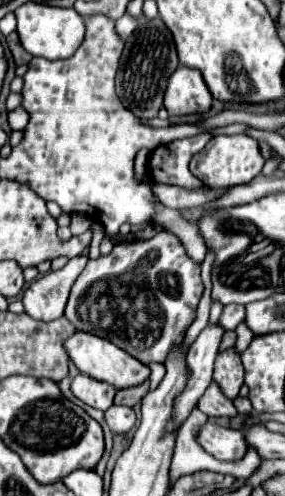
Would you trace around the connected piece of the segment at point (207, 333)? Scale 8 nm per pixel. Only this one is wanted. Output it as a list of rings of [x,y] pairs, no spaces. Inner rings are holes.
[[[219,323],[207,325],[199,333],[199,337],[191,343],[187,355],[187,365],[191,367],[191,383],[187,383],[187,391],[179,395],[179,403],[175,403],[175,421],[171,423],[169,429],[179,427],[187,419],[187,415],[197,405],[203,391],[213,381],[213,361],[217,357],[223,333],[225,329]]]

